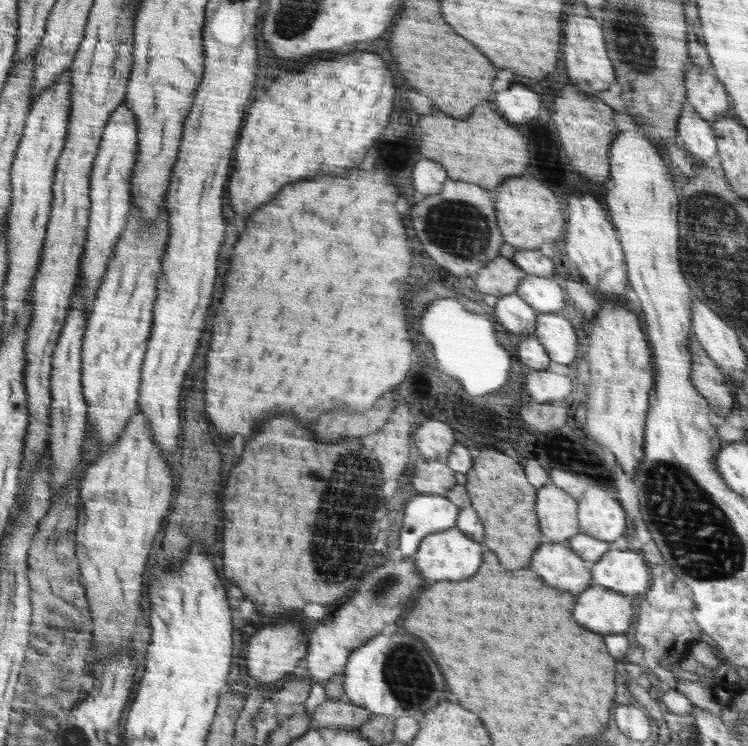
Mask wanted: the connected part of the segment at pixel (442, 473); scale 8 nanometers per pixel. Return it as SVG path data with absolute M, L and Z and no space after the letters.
M419 459L412 482L418 492L436 492L445 496L457 485L455 473L442 461Z

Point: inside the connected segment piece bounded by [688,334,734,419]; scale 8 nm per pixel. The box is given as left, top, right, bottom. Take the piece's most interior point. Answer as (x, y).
(708, 381)

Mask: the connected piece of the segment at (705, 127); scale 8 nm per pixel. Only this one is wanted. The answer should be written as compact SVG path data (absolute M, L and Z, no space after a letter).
M684 109L683 115L679 116L677 138L691 158L702 158L696 163L708 162L706 158L712 158L718 152L718 138L710 132L710 124L691 109Z

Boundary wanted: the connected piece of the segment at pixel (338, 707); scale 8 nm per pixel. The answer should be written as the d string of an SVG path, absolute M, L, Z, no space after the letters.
M349 699L340 701L324 701L311 716L310 729L341 728L357 730L366 724L372 716L370 711L354 706Z

